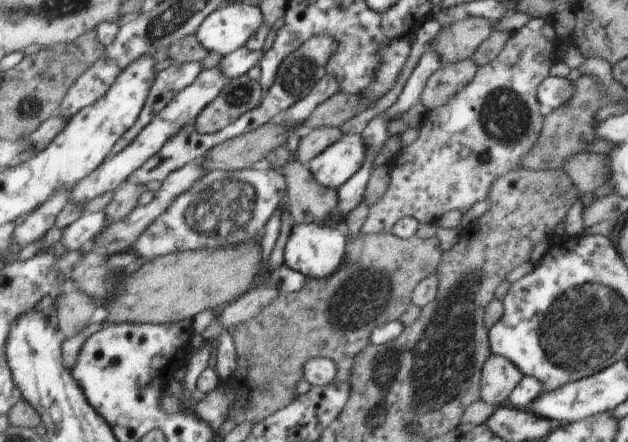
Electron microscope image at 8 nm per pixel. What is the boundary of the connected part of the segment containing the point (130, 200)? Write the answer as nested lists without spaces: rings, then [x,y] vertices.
[[[127,180],[124,186],[115,190],[112,199],[103,209],[106,214],[105,230],[129,216],[138,207],[137,204],[139,204],[139,198],[143,196],[143,192],[147,192],[147,186],[131,180]]]

